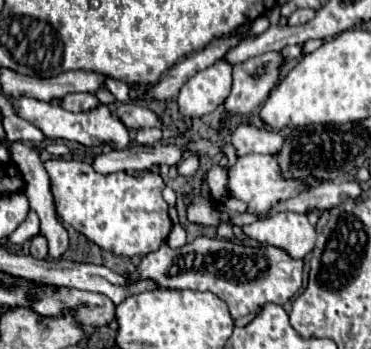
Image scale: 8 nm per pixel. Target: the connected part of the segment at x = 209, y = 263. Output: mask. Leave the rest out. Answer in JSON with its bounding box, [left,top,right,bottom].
[130,237,302,327]

